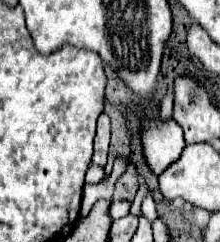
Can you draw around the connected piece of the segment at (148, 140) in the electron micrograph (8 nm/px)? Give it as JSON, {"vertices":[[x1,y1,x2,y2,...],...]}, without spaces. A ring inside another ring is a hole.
{"vertices":[[141,118,141,146,145,164,155,176,163,174,181,158,185,144,183,130,173,118]]}

